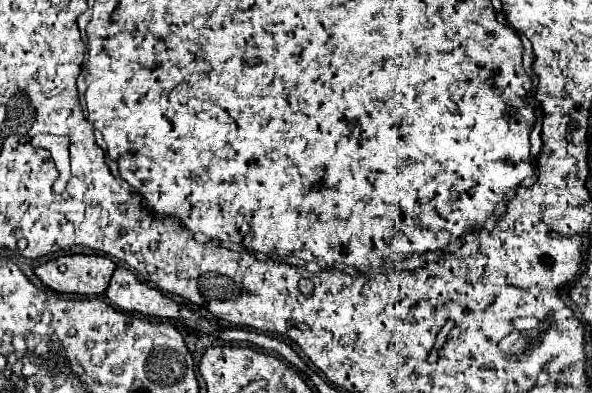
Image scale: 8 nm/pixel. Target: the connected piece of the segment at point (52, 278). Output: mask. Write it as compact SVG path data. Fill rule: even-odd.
M71 254L35 268L39 280L61 294L99 296L115 272L115 262L95 254Z

